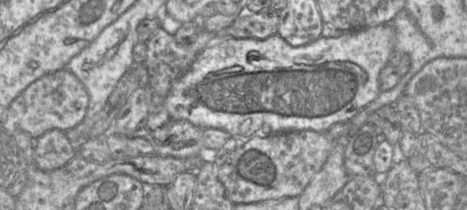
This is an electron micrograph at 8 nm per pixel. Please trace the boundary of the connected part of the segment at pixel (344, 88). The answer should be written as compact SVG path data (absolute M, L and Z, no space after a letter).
M391 23L357 29L342 33L338 37L322 37L298 47L293 47L278 33L266 39L255 38L228 38L202 50L193 61L190 68L179 77L171 86L168 95L161 101L172 120L185 120L202 129L216 128L226 131L231 137L248 140L255 136L264 136L289 131L313 130L326 132L335 123L349 121L365 106L372 102L381 92L379 75L381 70L388 65L389 57L394 51L395 31Z

